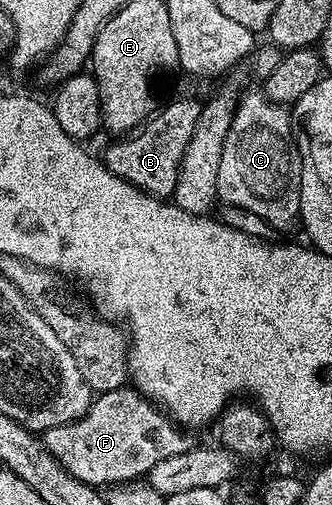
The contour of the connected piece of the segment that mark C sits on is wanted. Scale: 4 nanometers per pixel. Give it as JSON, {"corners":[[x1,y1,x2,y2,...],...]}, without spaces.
{"corners":[[257,91,257,93,242,94,238,100,237,110,235,110,231,127,228,129,227,141,223,145,223,157,219,161,219,177,217,178,217,197,221,203,230,203,231,205,239,205,239,209,248,209,249,212,255,213,259,217,263,217,263,221,271,224,274,232,281,233,288,227,297,227,299,216,301,214,301,150,297,147,297,140,293,133,294,122,290,112,282,105,271,102,270,99]]}

